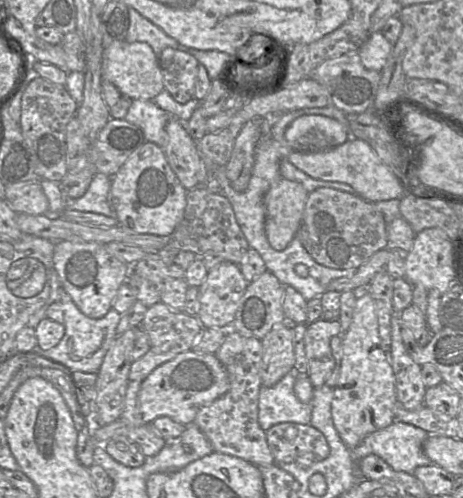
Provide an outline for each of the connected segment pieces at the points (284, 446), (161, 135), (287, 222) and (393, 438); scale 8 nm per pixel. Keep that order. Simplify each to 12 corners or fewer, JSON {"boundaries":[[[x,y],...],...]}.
{"boundaries":[[[278,423],[265,431],[276,463],[306,452],[328,457],[325,436],[310,424]],[[136,99],[123,120],[147,142],[166,145],[172,115],[153,100]],[[281,178],[265,193],[267,239],[284,250],[309,192]],[[394,422],[350,451],[355,463],[376,455],[393,470],[412,473],[431,464],[429,435]]]}

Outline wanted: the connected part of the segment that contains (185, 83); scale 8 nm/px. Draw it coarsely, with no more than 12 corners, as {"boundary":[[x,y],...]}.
{"boundary":[[165,48],[158,56],[164,90],[194,98],[199,61]]}

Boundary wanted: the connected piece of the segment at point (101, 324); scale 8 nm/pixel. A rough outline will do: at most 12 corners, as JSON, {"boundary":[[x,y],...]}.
{"boundary":[[52,270],[50,305],[36,328],[54,302],[64,305],[65,334],[41,354],[72,372],[97,373],[117,337],[121,314],[84,315]]}

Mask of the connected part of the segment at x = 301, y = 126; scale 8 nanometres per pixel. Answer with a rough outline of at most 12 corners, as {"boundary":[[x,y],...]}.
{"boundary":[[300,116],[284,132],[301,152],[329,150],[348,139],[341,122]]}

